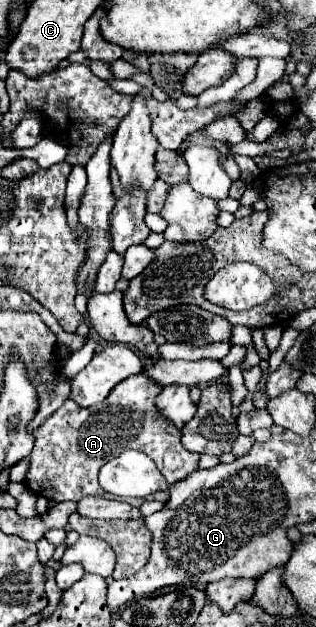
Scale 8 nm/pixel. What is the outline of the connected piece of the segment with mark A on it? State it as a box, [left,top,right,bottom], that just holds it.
[25,373,197,501]

